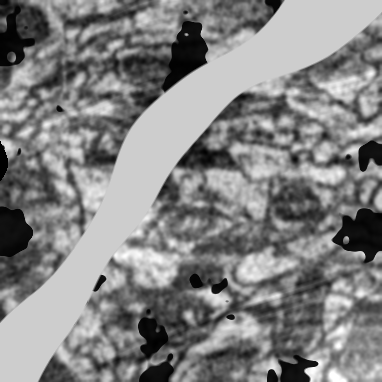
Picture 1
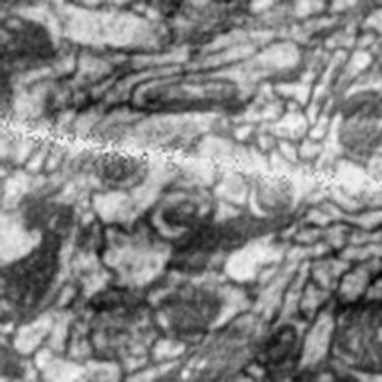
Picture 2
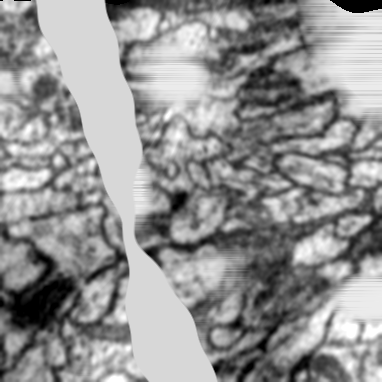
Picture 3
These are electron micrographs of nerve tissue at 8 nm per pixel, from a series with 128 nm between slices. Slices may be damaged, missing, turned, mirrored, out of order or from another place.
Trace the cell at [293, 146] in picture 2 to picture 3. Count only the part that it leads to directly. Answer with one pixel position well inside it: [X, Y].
[380, 151]

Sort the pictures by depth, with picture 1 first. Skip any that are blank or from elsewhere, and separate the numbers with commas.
1, 2, 3

